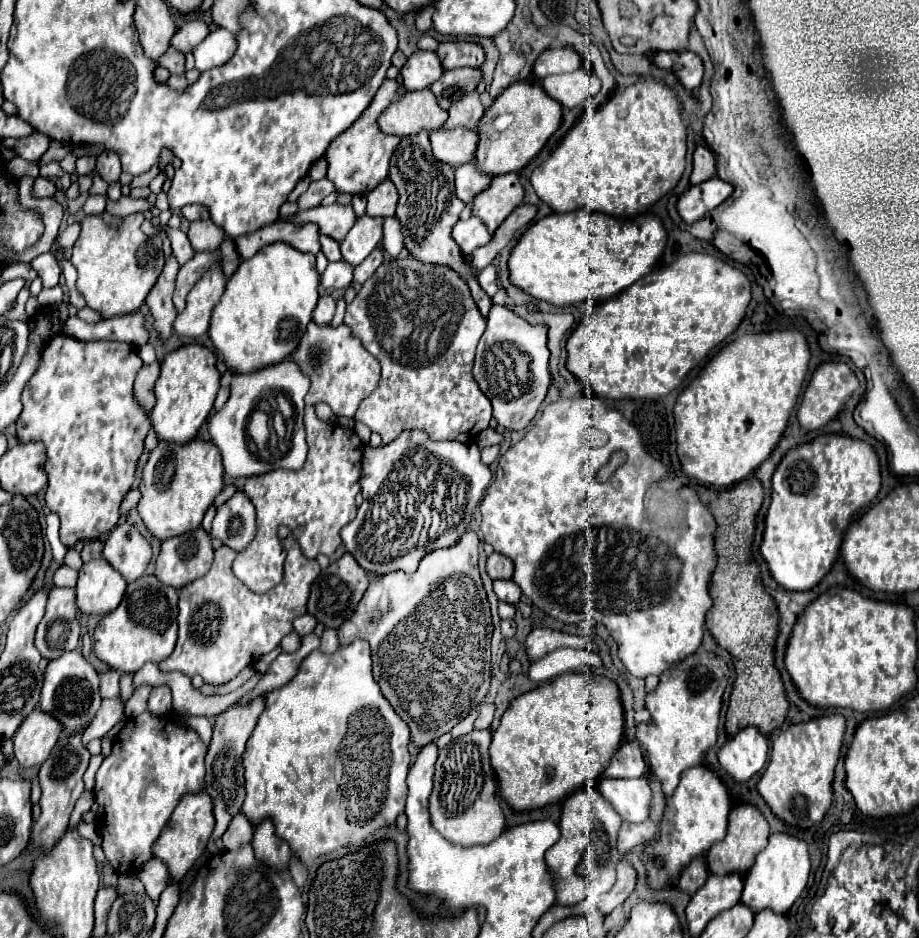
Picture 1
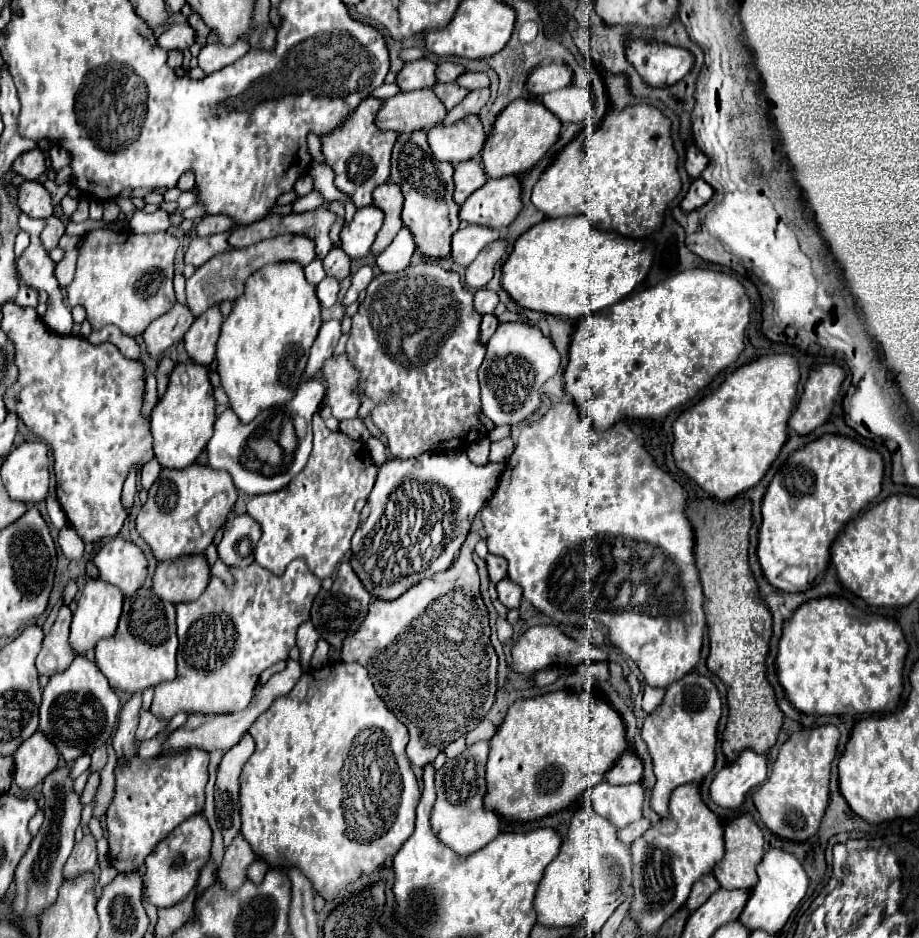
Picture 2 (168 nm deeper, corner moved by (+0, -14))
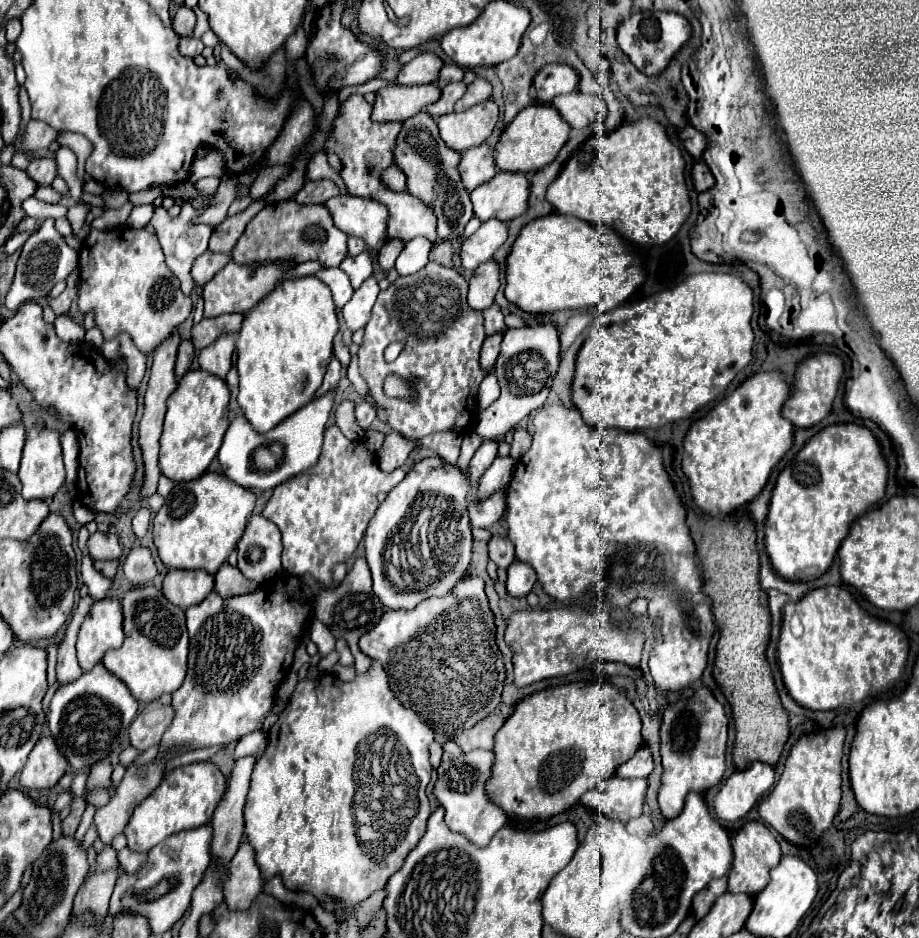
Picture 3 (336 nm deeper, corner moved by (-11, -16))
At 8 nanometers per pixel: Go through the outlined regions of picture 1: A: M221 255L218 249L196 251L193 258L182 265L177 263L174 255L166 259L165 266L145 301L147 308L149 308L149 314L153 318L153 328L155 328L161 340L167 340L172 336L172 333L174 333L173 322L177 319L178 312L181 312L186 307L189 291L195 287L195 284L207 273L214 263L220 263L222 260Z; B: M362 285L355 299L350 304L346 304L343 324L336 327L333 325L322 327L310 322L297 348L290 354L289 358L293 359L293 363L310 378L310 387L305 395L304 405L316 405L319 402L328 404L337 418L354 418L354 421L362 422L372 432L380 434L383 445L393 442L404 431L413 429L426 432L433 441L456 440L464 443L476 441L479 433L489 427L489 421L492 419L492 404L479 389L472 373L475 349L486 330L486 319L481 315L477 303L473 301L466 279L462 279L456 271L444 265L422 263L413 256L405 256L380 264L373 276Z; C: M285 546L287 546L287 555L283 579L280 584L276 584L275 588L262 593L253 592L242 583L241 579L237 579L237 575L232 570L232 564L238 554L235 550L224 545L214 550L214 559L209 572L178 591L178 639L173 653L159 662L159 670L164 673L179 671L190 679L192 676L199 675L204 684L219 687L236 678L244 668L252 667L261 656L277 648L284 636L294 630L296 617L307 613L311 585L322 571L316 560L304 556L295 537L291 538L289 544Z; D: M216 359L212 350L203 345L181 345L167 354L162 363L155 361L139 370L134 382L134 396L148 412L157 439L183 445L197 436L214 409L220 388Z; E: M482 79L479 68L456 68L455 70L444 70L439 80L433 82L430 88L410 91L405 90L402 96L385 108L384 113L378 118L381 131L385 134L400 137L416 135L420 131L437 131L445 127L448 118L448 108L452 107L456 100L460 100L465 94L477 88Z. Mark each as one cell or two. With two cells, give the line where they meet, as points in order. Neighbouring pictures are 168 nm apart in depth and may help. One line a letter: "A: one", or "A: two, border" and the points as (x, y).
A: two, border (180, 265), (176, 273), (171, 297), (172, 304), (178, 311)
B: two, border (344, 322), (350, 332), (377, 360), (380, 368), (376, 388), (359, 403), (354, 417)
C: one
D: two, border (160, 363), (160, 370), (153, 386), (155, 400), (149, 413)
E: two, border (430, 88), (436, 101), (447, 110)

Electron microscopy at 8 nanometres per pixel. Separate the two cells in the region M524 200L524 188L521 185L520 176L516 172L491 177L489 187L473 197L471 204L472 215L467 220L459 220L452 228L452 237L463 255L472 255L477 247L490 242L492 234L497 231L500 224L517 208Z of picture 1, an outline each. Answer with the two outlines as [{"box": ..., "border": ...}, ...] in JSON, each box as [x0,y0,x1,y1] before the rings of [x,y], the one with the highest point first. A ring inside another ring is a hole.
[{"box":[470,172,524,235],"border":[[[506,172],[491,177],[489,187],[473,197],[470,203],[472,215],[481,219],[492,235],[523,200],[524,188],[520,176],[516,172]]]},{"box":[452,216,492,255],"border":[[[476,216],[467,220],[459,220],[452,228],[452,237],[463,255],[472,255],[477,247],[490,242],[492,235],[488,232],[485,223]]]}]

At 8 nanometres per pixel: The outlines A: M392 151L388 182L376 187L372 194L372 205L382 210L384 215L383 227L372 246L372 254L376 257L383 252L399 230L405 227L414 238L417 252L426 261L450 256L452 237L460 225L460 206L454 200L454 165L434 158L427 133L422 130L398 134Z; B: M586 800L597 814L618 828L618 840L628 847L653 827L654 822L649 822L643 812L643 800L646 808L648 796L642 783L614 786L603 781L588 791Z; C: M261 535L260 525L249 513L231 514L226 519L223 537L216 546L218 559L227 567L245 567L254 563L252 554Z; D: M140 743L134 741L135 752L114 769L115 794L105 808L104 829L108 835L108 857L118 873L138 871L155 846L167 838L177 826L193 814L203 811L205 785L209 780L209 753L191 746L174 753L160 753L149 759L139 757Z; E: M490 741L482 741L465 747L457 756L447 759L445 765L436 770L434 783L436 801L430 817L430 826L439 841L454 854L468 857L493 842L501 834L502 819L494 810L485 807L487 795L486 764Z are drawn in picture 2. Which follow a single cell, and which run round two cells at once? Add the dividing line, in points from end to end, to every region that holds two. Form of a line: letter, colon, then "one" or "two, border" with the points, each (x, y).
A: two, border (388, 181), (392, 181), (402, 193), (403, 203), (400, 217), (404, 226)
B: two, border (645, 814), (643, 817), (618, 829)
C: one
D: one
E: one

